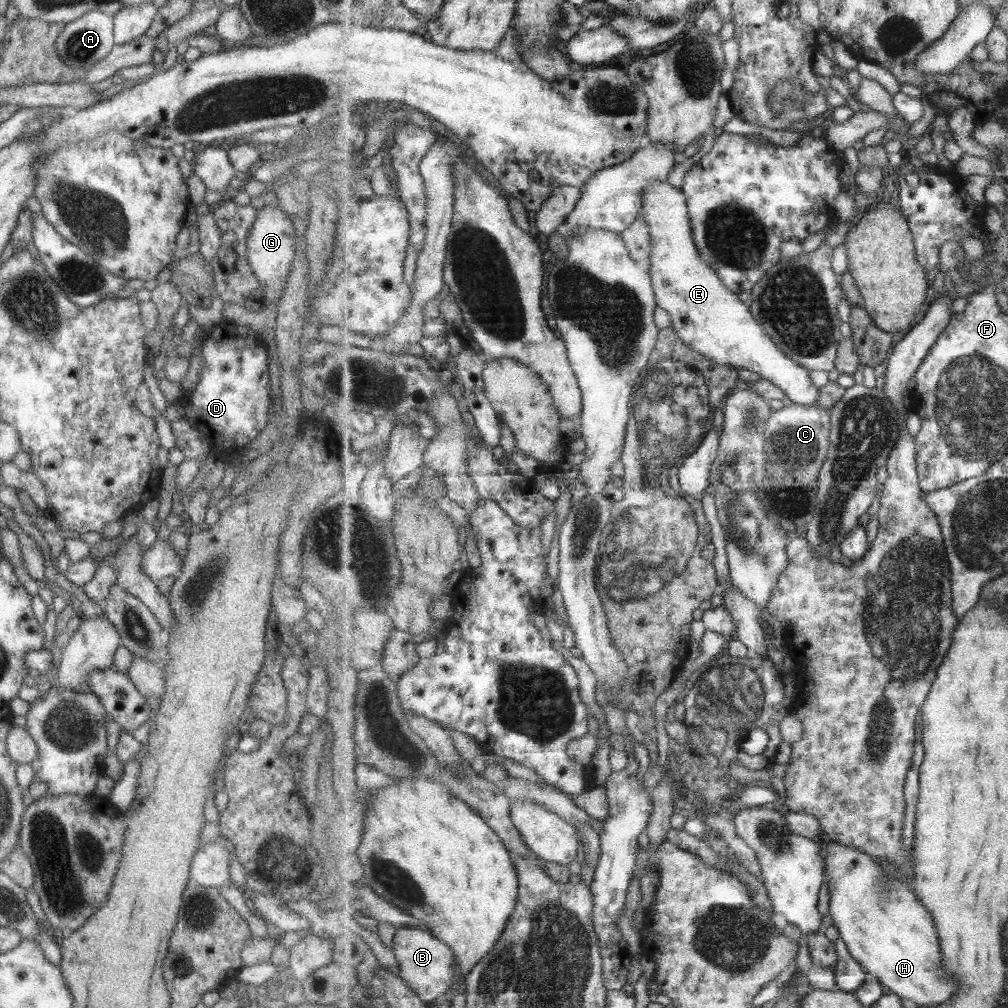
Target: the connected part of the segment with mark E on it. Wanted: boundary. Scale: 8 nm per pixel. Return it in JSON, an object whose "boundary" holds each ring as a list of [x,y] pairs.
{"boundary":[[[658,180],[644,190],[644,210],[641,212],[650,224],[653,243],[651,256],[646,264],[652,276],[657,304],[669,312],[671,324],[677,329],[679,336],[691,348],[710,358],[717,364],[726,364],[739,369],[750,370],[755,377],[762,377],[773,384],[779,385],[787,393],[787,403],[810,405],[817,403],[820,388],[813,385],[809,378],[809,368],[801,366],[789,358],[765,332],[760,321],[752,315],[749,307],[745,306],[739,296],[731,292],[721,282],[719,275],[700,257],[699,249],[693,241],[693,229],[688,211],[688,198],[681,187],[675,187],[667,182]]]}

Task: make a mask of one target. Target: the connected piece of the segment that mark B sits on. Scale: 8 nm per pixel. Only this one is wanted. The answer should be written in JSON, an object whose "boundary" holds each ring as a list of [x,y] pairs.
{"boundary":[[[403,927],[394,936],[394,955],[400,966],[400,977],[413,988],[426,1003],[434,998],[447,995],[455,980],[455,952],[444,941],[437,940],[426,928]]]}

